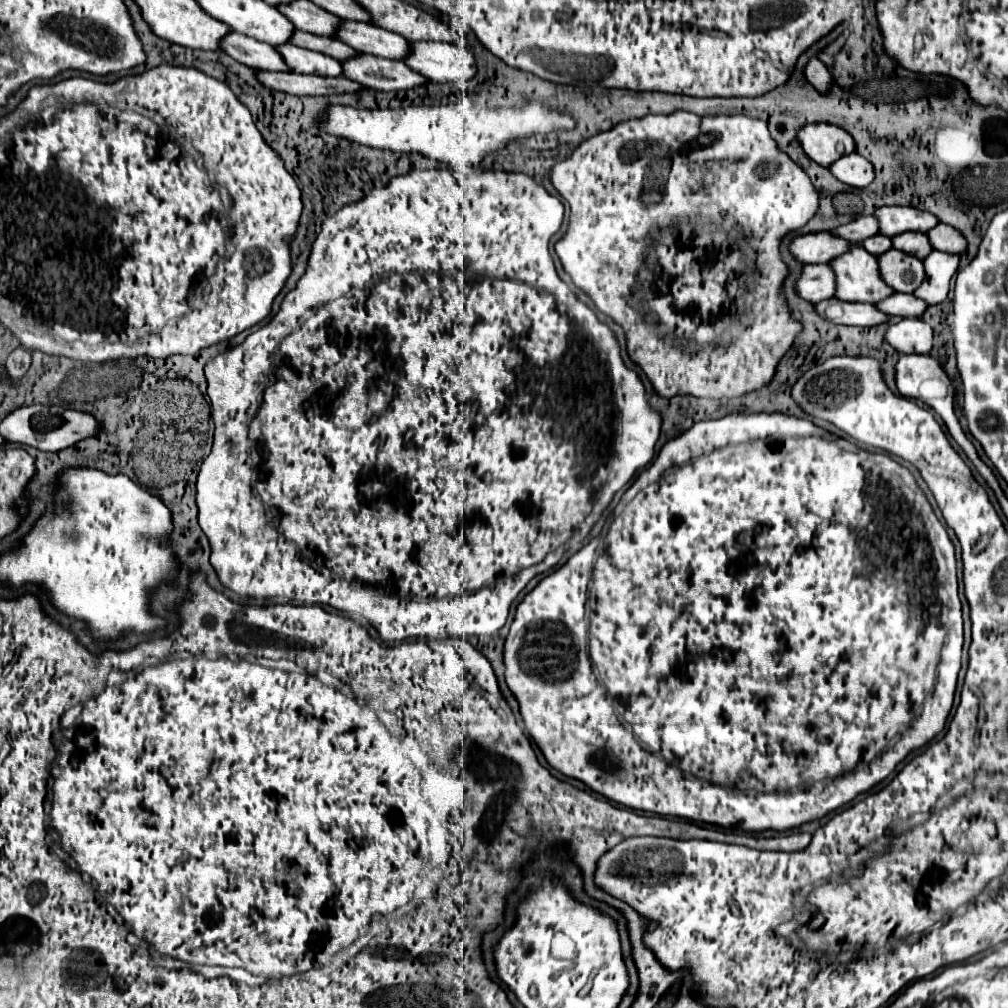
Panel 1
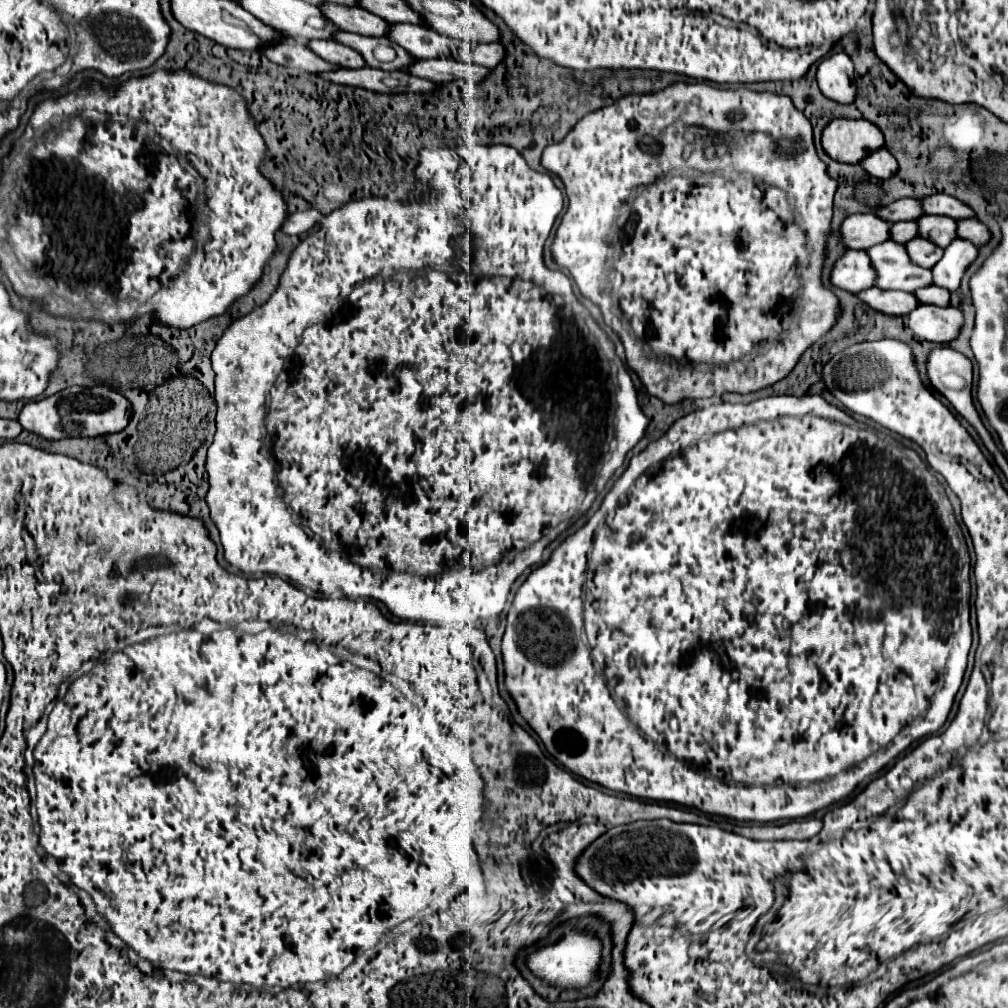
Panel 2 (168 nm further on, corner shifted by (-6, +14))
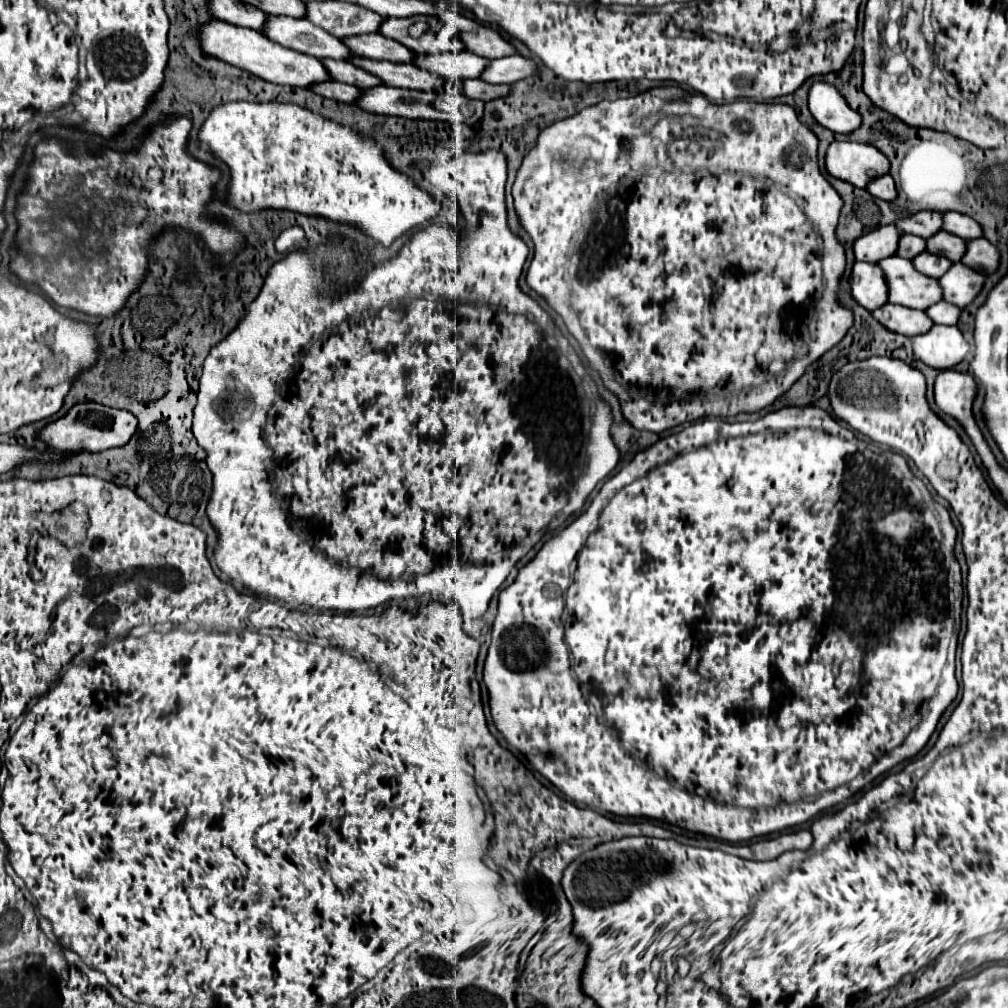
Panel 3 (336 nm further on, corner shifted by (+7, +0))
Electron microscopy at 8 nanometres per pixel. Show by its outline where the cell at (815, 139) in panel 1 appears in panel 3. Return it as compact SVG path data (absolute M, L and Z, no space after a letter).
M835 140L825 156L827 172L839 180L847 180L857 188L865 188L875 176L889 172L889 160L871 144L853 140Z

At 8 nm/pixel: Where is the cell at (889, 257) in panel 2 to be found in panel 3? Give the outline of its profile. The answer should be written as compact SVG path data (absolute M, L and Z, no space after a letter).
M891 256L877 262L887 280L887 296L891 304L901 304L915 310L927 310L941 300L941 288L935 278L917 272L911 260Z

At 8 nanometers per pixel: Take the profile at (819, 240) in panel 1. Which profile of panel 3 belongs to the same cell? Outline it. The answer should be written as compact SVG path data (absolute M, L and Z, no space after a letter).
M881 226L875 228L863 236L859 236L853 242L853 252L855 252L855 260L863 260L863 262L879 262L887 256L893 256L897 250L897 242L899 242L899 232L895 226Z

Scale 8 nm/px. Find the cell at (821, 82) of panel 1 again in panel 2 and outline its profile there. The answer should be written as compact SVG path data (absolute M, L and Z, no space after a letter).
M846 54L826 56L818 66L816 78L826 98L838 104L852 104L856 100L854 64Z

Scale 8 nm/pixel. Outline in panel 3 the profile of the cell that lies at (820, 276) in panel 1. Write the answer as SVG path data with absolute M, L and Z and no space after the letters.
M855 262L853 266L853 278L851 284L851 296L855 302L869 312L887 304L887 284L881 268L877 264L867 262Z

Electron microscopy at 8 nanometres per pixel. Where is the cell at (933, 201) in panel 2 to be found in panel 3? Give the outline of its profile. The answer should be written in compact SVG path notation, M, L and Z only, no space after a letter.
M943 212L941 216L943 216L943 230L949 234L955 234L955 236L965 238L965 240L983 236L981 226L973 218L963 216L961 212Z

